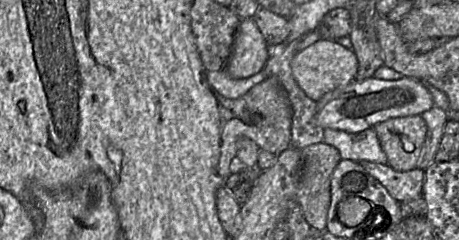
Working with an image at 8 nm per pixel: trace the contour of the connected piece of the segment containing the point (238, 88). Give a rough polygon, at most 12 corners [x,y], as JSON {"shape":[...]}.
{"shape":[[225,68],[208,71],[207,83],[229,99],[239,98],[266,77],[264,68],[234,78]]}

